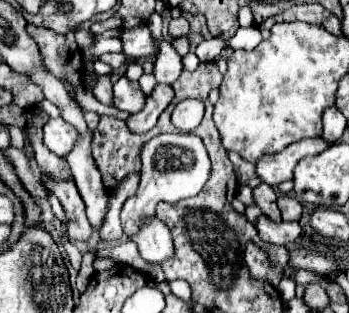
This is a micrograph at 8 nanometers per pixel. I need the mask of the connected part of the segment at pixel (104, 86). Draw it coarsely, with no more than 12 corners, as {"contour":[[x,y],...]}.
{"contour":[[98,76],[94,96],[112,106],[112,84],[108,76]]}

